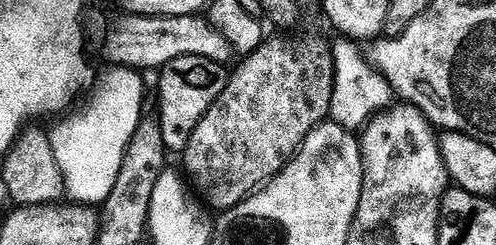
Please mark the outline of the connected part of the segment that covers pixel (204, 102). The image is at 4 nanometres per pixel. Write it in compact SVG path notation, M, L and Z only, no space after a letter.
M178 57L159 68L158 75L160 75L158 124L162 141L169 152L183 153L190 145L190 137L194 137L194 129L198 129L198 121L202 121L202 117L206 117L214 101L218 101L230 75L215 58L206 57Z

